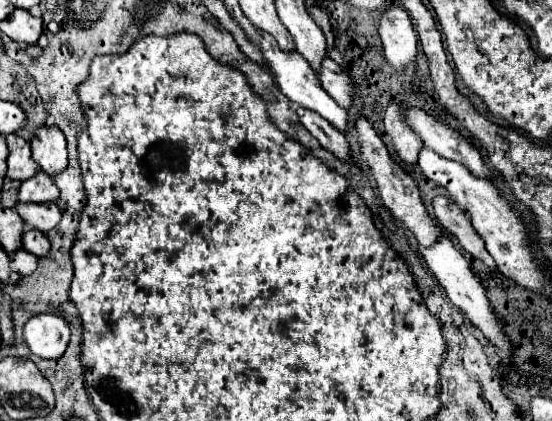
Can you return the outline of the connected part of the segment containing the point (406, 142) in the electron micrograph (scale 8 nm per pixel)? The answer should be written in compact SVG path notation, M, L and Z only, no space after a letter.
M394 100L388 106L386 116L384 116L384 128L386 128L386 136L390 138L396 154L398 154L398 160L406 166L414 166L416 158L418 158L418 150L422 148L422 140L402 120L400 102Z

